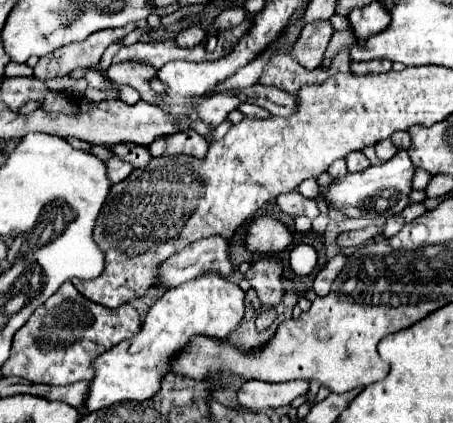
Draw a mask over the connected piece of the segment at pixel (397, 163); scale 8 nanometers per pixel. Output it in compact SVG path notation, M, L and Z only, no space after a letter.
M399 150L397 156L385 164L369 166L363 172L347 174L341 180L335 180L319 196L327 202L327 206L341 210L349 218L389 218L393 214L399 214L409 204L413 174L415 166L409 154L405 150Z

